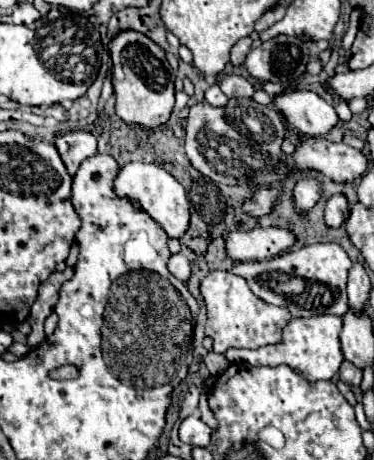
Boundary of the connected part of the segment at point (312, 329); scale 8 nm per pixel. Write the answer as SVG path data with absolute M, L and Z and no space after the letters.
M313 315L307 319L291 319L283 329L283 343L261 347L261 349L227 349L225 357L233 363L239 359L249 365L289 365L295 373L303 375L307 381L333 379L343 363L343 353L339 351L339 331L343 327L343 319L337 315Z

